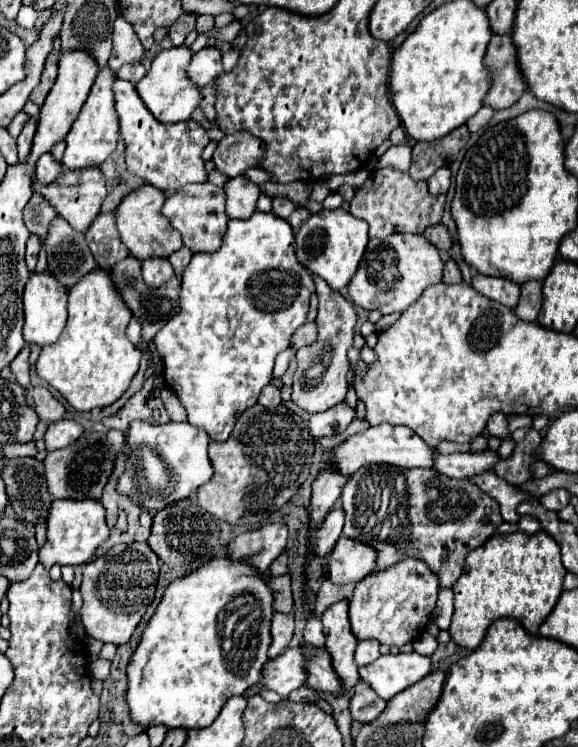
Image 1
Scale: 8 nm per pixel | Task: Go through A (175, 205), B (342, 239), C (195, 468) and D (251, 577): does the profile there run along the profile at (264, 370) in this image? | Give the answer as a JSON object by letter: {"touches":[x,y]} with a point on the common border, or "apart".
{"A":{"touches":[221,241]},"B":{"touches":[297,258]},"C":{"touches":[200,428]},"D":"apart"}

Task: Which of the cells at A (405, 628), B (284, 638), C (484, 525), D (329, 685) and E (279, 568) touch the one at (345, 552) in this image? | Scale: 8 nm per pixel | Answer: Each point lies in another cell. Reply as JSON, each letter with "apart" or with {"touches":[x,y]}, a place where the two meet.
{"A":{"touches":[364,576]},"B":"apart","C":{"touches":[365,544]},"D":"apart","E":"apart"}

